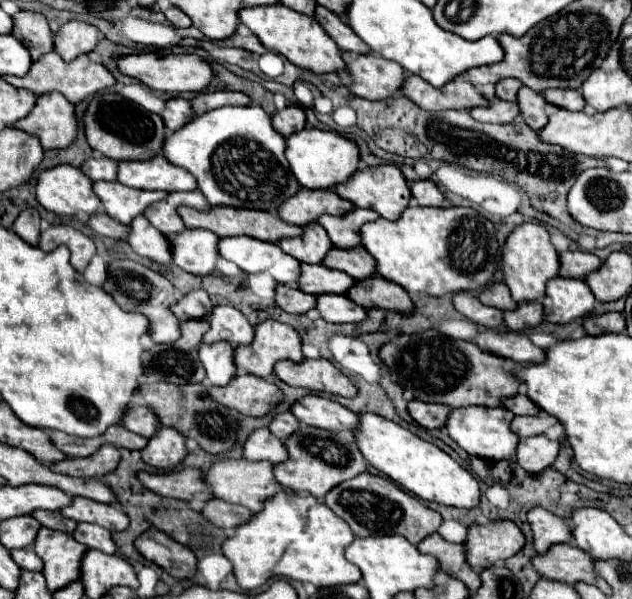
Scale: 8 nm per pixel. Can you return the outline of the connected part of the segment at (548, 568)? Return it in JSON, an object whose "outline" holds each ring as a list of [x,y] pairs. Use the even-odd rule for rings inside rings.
{"outline":[[[557,543],[547,549],[543,555],[531,557],[535,571],[547,579],[561,583],[593,583],[597,573],[593,571],[593,559],[571,543]]]}

